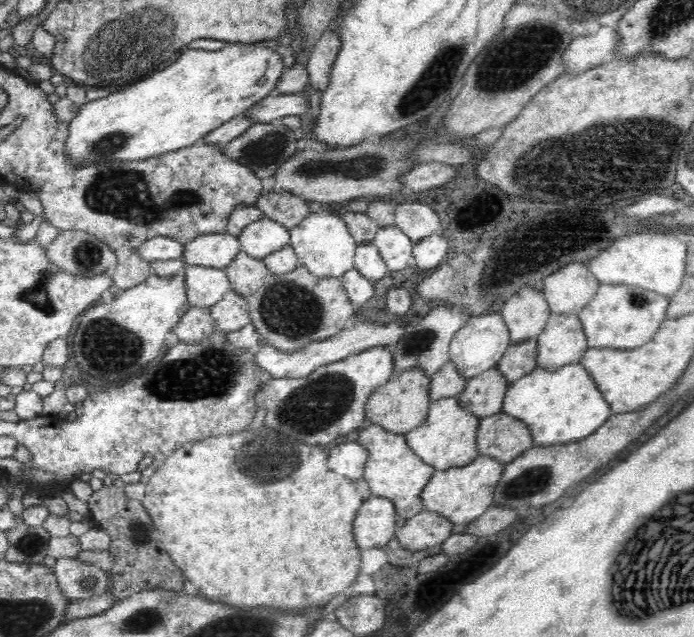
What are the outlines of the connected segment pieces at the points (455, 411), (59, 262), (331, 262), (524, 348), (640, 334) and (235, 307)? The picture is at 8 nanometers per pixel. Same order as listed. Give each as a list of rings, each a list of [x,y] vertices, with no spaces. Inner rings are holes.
[[[456,396],[442,397],[429,406],[427,419],[418,428],[405,433],[409,447],[435,470],[462,467],[478,458],[477,430],[481,419],[461,407]]]
[[[61,231],[49,244],[46,257],[52,265],[72,276],[92,278],[111,272],[117,265],[114,250],[92,234],[83,231]]]
[[[341,212],[310,214],[289,232],[290,245],[297,255],[299,265],[308,269],[314,276],[341,277],[347,270],[355,269],[354,256],[358,244],[341,218]]]
[[[537,338],[511,344],[496,367],[510,383],[529,375],[537,367]]]
[[[602,284],[594,298],[577,312],[589,348],[632,349],[653,339],[667,319],[670,297],[632,284]]]
[[[232,290],[228,291],[222,300],[211,306],[211,315],[217,329],[225,333],[242,329],[246,324],[251,323],[245,297]]]

